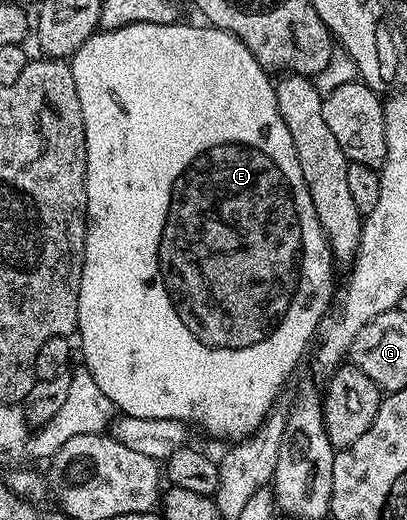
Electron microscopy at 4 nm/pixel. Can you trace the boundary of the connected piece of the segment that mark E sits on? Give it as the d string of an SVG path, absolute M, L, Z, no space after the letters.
M178 21L167 25L127 25L114 31L98 30L71 56L87 141L87 233L76 334L81 335L84 370L95 377L95 385L107 393L120 414L177 419L186 425L198 423L209 435L240 441L257 432L261 422L274 410L276 403L273 402L281 386L304 357L309 342L310 347L314 342L322 326L321 318L330 314L329 306L335 303L335 260L325 231L319 225L311 193L307 193L307 181L303 181L303 169L299 169L293 138L287 133L287 125L283 125L277 89L270 72L255 61L251 49L247 49L239 37L212 25L200 26L192 27Z

